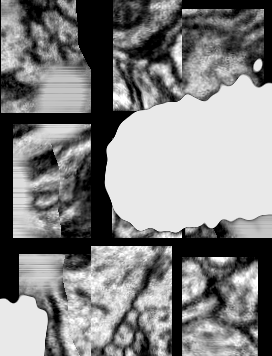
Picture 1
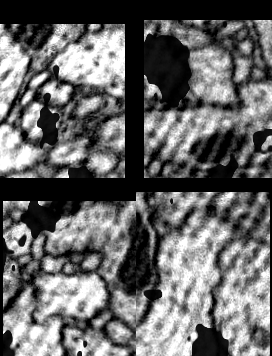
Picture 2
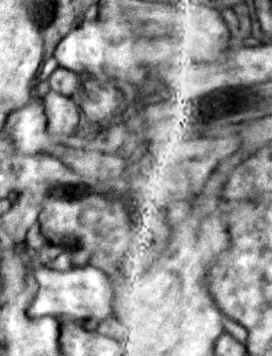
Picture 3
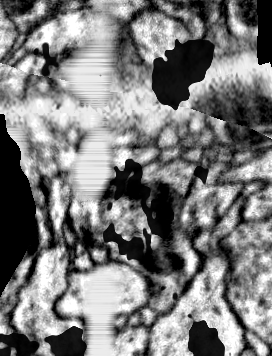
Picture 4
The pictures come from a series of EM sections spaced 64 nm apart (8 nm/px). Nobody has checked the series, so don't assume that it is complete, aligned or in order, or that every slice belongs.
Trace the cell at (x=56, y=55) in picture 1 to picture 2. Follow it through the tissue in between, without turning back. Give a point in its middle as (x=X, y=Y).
(x=211, y=81)

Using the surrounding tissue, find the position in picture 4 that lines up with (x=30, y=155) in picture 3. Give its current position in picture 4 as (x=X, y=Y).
(x=56, y=138)

